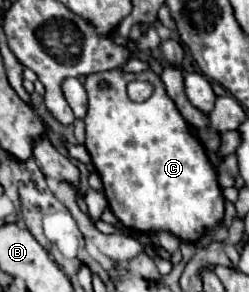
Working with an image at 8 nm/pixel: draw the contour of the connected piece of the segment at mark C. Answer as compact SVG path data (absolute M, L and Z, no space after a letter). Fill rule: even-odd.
M121 68L89 74L85 80L85 90L89 96L89 110L85 116L85 148L91 154L91 160L97 168L97 174L103 182L105 198L109 202L111 212L117 220L129 228L131 232L155 234L155 232L171 232L183 242L197 242L205 236L207 230L219 226L223 222L225 198L221 186L217 182L215 166L211 164L203 144L193 134L193 128L177 110L175 102L169 98L161 76L151 70L141 74L129 74ZM99 80L111 84L109 90L99 90ZM131 80L147 80L155 86L153 96L143 104L135 104L127 98L125 86Z

